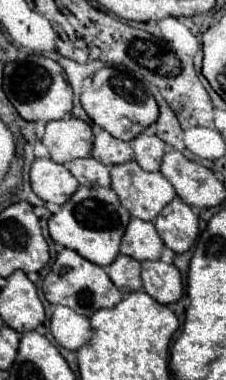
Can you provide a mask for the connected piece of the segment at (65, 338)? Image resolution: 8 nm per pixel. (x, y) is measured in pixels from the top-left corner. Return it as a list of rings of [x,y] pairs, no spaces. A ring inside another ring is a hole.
[[[64,305],[54,307],[50,331],[52,331],[56,343],[60,343],[62,347],[66,347],[70,351],[80,349],[92,337],[90,321]]]

